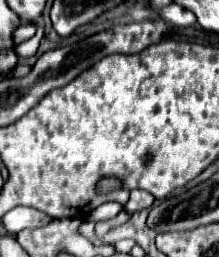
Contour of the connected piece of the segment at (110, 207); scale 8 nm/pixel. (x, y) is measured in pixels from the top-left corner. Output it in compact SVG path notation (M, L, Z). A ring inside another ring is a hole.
M105 202L94 209L88 216L88 221L99 222L114 218L122 210L122 206L117 202Z

